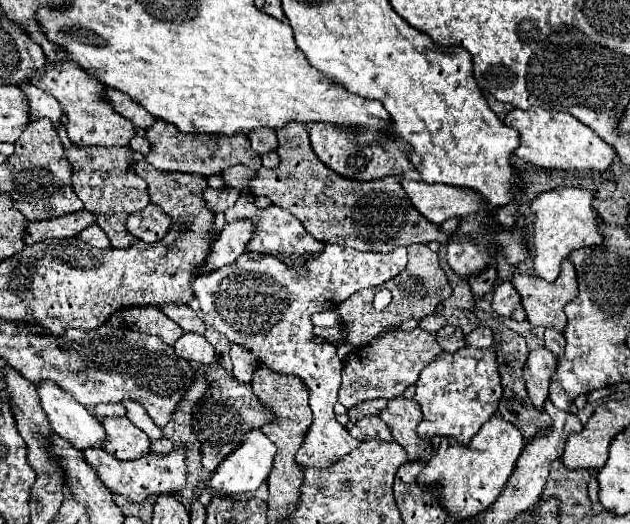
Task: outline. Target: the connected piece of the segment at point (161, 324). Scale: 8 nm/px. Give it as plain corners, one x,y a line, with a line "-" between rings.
143,306
143,308
125,308
123,310
125,326
135,332
159,336
165,344
173,346
175,340
181,338
181,328
169,320
157,306

